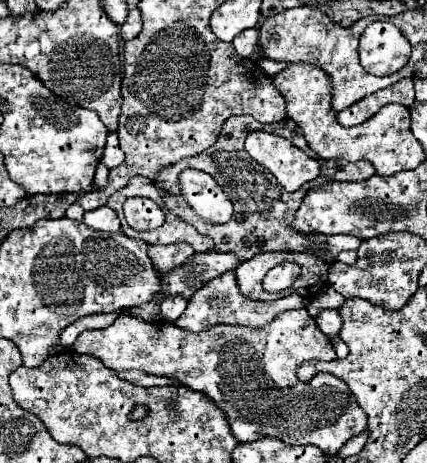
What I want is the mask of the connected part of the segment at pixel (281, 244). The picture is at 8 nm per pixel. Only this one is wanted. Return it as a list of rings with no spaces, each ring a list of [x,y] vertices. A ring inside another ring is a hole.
[[[248,115],[230,117],[224,123],[224,129],[222,129],[216,145],[212,145],[212,149],[208,149],[200,157],[180,161],[180,163],[164,169],[164,173],[160,173],[160,181],[154,181],[154,185],[160,189],[160,195],[164,197],[164,203],[168,207],[168,211],[178,213],[180,219],[194,225],[202,235],[212,237],[216,251],[234,253],[240,261],[252,259],[256,253],[264,253],[264,251],[304,251],[304,253],[318,255],[320,249],[324,249],[326,237],[320,237],[320,235],[300,237],[298,233],[292,233],[292,229],[288,229],[288,221],[292,221],[292,217],[298,211],[304,195],[310,189],[320,187],[324,181],[364,181],[364,179],[376,175],[374,167],[370,165],[370,161],[358,161],[358,163],[324,161],[322,163],[322,173],[316,181],[310,181],[308,185],[302,185],[302,189],[298,189],[296,193],[288,193],[286,189],[282,189],[278,185],[276,177],[272,177],[272,173],[268,169],[264,169],[258,163],[252,163],[250,155],[244,151],[244,139],[248,135],[248,127],[262,127],[262,131],[268,131],[268,133],[274,133],[274,135],[284,135],[284,139],[294,139],[294,137],[302,135],[302,129],[290,119],[284,119],[284,121],[278,121],[278,123],[272,123],[272,125],[260,125],[256,119],[252,119]],[[190,167],[208,173],[222,189],[226,189],[230,193],[228,197],[234,203],[234,215],[228,223],[220,225],[220,223],[208,223],[208,221],[202,221],[202,219],[188,219],[186,217],[186,201],[182,201],[178,177],[184,169],[190,169]]]

